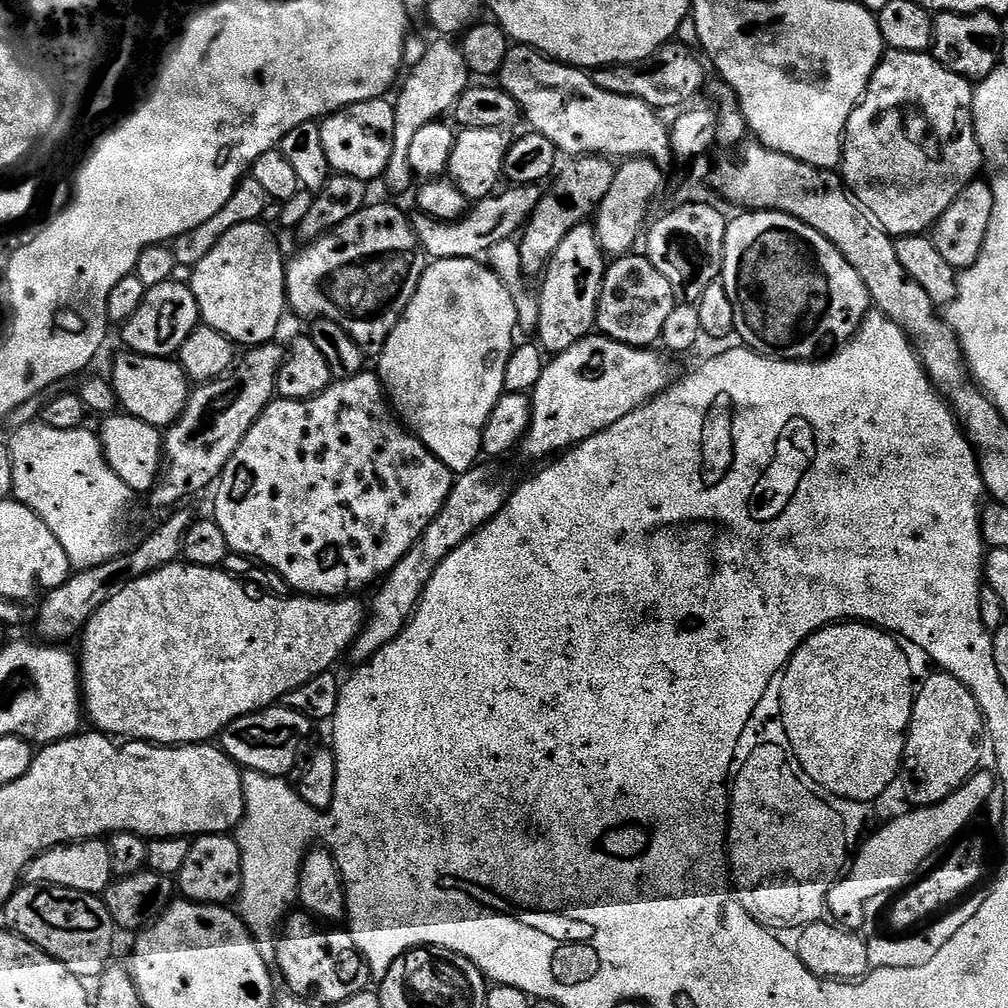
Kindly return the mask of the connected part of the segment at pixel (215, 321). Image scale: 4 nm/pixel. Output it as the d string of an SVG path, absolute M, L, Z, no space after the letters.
M263 223L243 224L234 226L202 262L198 262L193 270L192 283L190 285L194 298L198 302L200 319L209 324L214 330L226 334L233 344L237 346L259 346L275 341L276 331L284 320L286 305L288 303L288 288L284 284L284 269L286 256L280 253L276 240L268 232L269 229Z

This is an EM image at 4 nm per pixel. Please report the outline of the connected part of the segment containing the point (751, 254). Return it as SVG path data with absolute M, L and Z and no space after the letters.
M748 210L740 214L737 220L734 220L734 218L728 220L726 242L724 243L722 279L726 286L726 294L730 298L730 306L734 306L735 335L740 336L739 343L745 348L751 348L759 356L771 356L773 360L816 362L821 358L827 358L833 352L843 348L855 336L870 312L870 309L868 309L868 304L870 308L870 297L858 270L854 270L854 266L850 266L850 262L846 262L844 255L825 236L818 234L818 230L806 226L798 218L787 216L781 212L753 212Z

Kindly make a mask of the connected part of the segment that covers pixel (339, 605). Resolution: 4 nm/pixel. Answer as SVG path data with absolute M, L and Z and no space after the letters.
M187 562L167 564L142 578L132 580L125 588L118 590L110 602L103 604L92 615L85 626L78 643L78 663L82 677L82 708L92 719L91 727L101 734L112 738L123 738L125 741L143 740L161 746L179 746L182 744L203 744L219 737L226 726L230 726L238 718L249 716L261 708L273 707L283 701L284 695L314 678L318 674L329 671L332 663L340 655L351 649L352 643L360 635L360 629L366 623L366 608L356 598L309 598L299 594L289 595L283 600L277 596L259 594L252 597L249 589L237 577L220 568L203 568Z

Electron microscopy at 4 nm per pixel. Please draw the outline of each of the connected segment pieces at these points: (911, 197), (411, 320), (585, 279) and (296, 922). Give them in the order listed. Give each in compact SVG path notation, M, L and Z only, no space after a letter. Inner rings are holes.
M895 50L885 51L879 66L874 70L870 78L868 88L864 91L864 97L857 104L855 110L850 114L848 125L844 131L844 155L842 157L842 179L850 189L851 195L855 197L861 208L893 238L901 236L918 236L927 233L929 229L939 220L940 215L962 194L964 187L981 175L985 167L984 152L980 149L980 143L974 130L972 121L972 93L974 91L973 81L965 76L954 74L946 70L928 52L897 52Z
M454 258L453 260L431 261L425 267L422 278L418 282L418 290L414 298L406 306L406 310L400 316L400 321L396 323L394 330L388 335L388 340L378 353L378 359L380 359L378 375L395 415L411 429L416 439L422 441L453 474L468 472L471 468L477 467L479 460L476 459L481 459L482 456L484 427L488 425L488 419L494 406L500 401L501 396L505 395L506 362L510 362L510 354L514 347L512 339L516 336L516 300L508 288L511 287L501 280L487 263L479 259Z
M585 222L574 226L558 250L550 258L543 273L544 285L540 288L540 309L536 312L536 336L545 353L555 354L570 350L580 340L588 339L596 328L596 311L604 281L606 253L596 237L596 229ZM540 339L540 340L539 340Z
M304 912L291 913L283 923L282 938L277 939L274 950L274 962L276 960L277 971L282 972L282 976L288 986L287 991L300 999L309 1000L313 1004L332 1004L339 1006L341 1002L357 996L365 991L371 984L370 975L372 970L365 963L363 956L354 944L351 933L346 930L318 930L319 925L313 920L311 915Z

